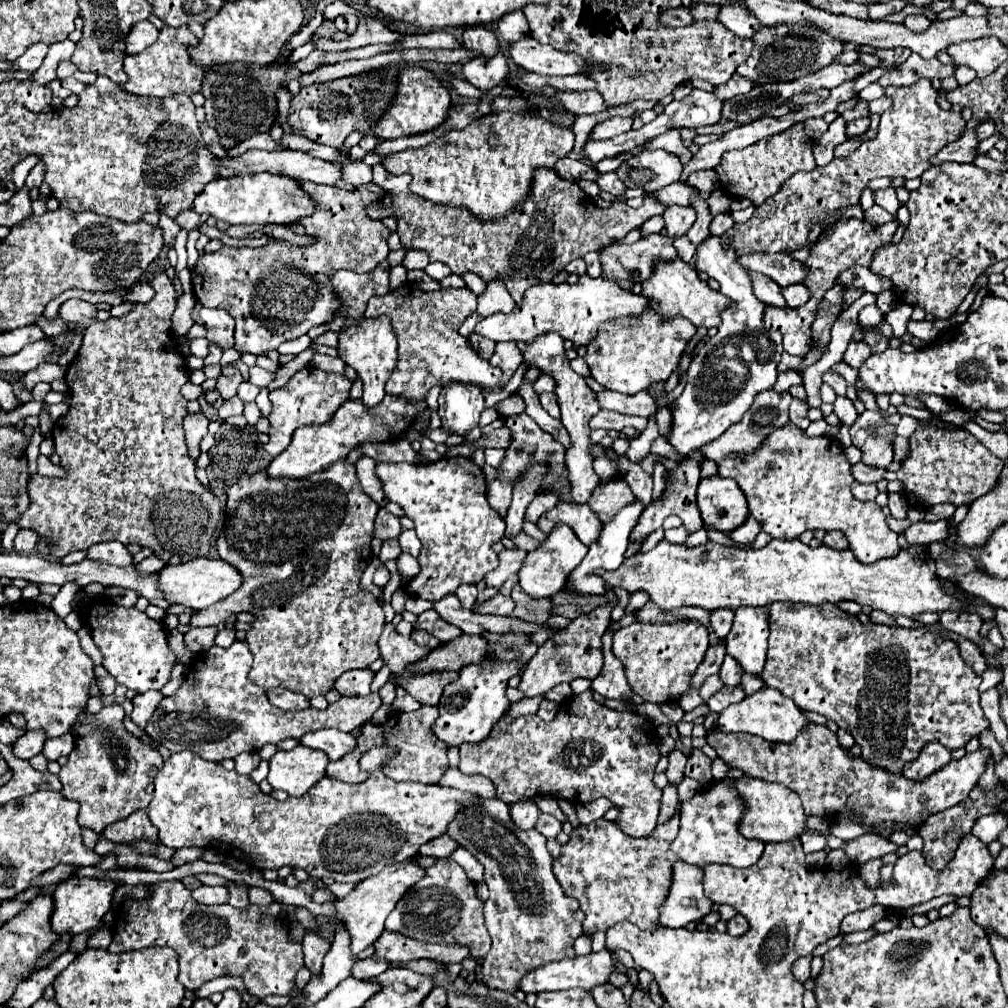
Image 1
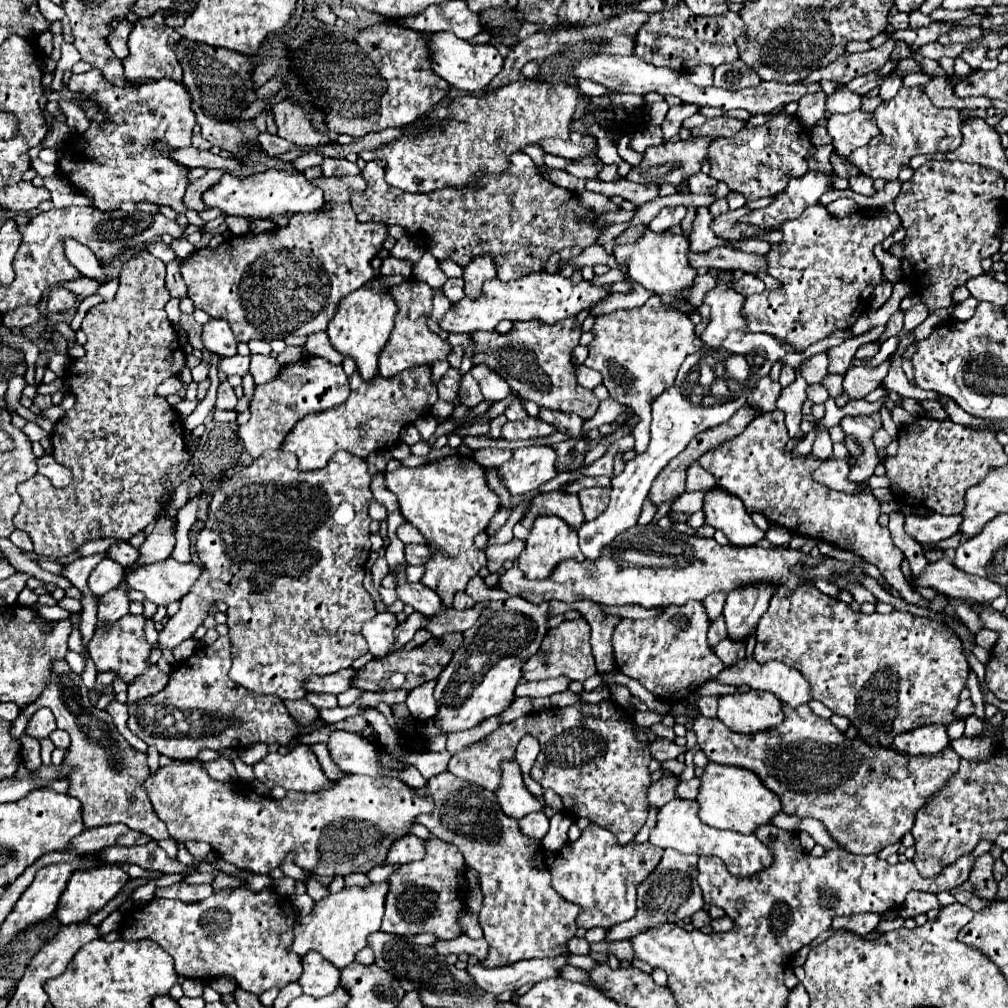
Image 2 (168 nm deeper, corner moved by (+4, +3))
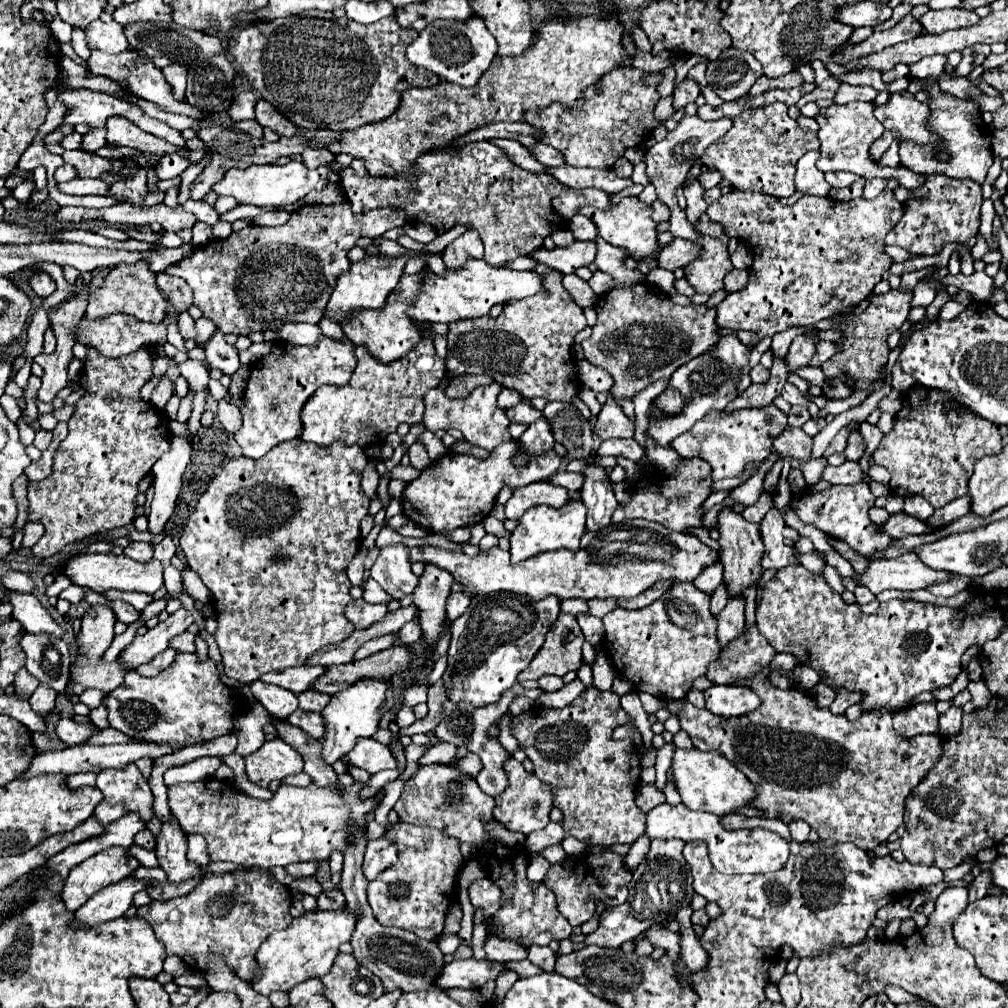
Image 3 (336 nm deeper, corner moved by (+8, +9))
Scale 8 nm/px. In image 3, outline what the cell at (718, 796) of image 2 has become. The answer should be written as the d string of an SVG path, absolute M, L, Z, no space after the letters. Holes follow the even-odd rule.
M677 748L673 756L673 778L687 808L711 812L715 816L725 816L735 812L737 808L745 808L753 802L755 796L755 788L749 782L749 778L717 752L703 752L697 748L691 750Z

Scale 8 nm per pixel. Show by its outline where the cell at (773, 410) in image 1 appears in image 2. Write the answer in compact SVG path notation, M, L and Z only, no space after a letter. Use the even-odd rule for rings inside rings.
M763 376L753 386L751 396L749 396L749 404L757 406L761 412L773 412L779 394L781 394L781 384L771 380L769 376Z

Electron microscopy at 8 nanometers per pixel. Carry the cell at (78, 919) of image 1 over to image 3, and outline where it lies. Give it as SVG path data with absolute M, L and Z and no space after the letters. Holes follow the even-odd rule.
M109 848L91 856L69 872L61 892L65 908L69 912L75 912L93 894L109 884L117 884L117 880L127 878L137 866L139 862L123 848Z

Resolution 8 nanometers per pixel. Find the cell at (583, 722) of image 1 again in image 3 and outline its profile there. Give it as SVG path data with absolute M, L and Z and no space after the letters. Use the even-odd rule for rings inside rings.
M597 688L583 690L565 708L545 708L535 704L529 712L511 718L511 734L519 740L521 750L535 766L535 774L553 792L553 804L563 812L563 828L577 840L591 840L593 844L633 844L645 830L645 814L635 804L635 790L641 782L639 752L633 742L617 742L611 738L613 730L631 720L619 704L615 692L601 692Z

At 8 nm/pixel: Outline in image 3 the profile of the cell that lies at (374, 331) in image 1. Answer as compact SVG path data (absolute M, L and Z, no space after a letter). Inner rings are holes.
M381 254L377 256L365 256L361 262L353 262L349 272L341 274L337 278L337 286L329 298L329 304L325 308L325 316L331 322L345 322L351 316L355 316L355 312L361 310L381 310L387 304L389 292L393 292L393 288L397 286L401 274L403 274L403 266L405 266L407 258L385 258Z

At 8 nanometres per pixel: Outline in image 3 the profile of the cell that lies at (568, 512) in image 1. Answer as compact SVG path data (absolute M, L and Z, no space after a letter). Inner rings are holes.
M533 482L529 486L513 490L513 496L505 504L505 516L511 520L519 520L533 506L565 506L569 502L569 490L561 486L553 486L551 482Z

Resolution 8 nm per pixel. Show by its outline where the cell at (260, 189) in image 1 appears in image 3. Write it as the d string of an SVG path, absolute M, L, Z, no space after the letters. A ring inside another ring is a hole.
M289 162L285 166L265 164L265 166L249 166L245 170L229 170L221 182L213 186L217 196L233 196L237 204L253 204L253 206L285 206L305 198L311 190L321 190L327 184L329 166L309 170L303 162Z

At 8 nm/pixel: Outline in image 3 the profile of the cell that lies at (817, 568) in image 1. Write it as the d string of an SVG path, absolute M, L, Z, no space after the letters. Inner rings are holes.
M611 524L611 528L601 528L601 530L597 530L597 532L585 532L585 536L581 538L581 548L579 548L577 552L565 552L565 550L559 550L559 552L543 552L541 556L533 556L533 558L529 558L529 560L523 560L521 564L513 564L513 562L509 560L509 552L505 552L505 550L501 550L501 548L493 548L493 550L487 552L487 554L481 552L481 554L475 556L475 558L467 558L463 552L451 552L451 550L443 550L443 548L435 548L435 546L415 546L415 548L411 548L409 560L411 560L411 562L423 562L423 564L425 564L425 562L431 562L431 564L435 564L435 566L439 566L439 568L449 570L449 572L453 574L453 578L465 586L465 592L467 592L467 594L515 592L515 594L527 594L527 596L533 598L533 600L543 600L545 596L557 596L559 600L565 600L565 598L581 598L581 600L589 600L589 598L635 598L635 596L639 596L641 592L649 590L653 584L657 584L657 582L661 582L661 580L673 580L673 584L693 582L705 568L709 568L709 566L713 566L715 562L719 562L719 552L717 552L717 550L711 550L709 546L705 546L705 544L703 544L697 536L693 536L693 534L669 532L667 528L613 528L613 526L617 526L617 524Z

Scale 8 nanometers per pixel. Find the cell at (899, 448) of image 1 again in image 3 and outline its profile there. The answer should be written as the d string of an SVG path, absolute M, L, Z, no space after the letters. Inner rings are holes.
M863 422L863 424L859 426L859 432L863 434L863 438L865 438L865 442L867 442L865 452L867 452L867 454L875 452L875 448L879 446L879 442L881 442L881 438L883 438L883 432L881 432L875 424L869 424L869 422Z

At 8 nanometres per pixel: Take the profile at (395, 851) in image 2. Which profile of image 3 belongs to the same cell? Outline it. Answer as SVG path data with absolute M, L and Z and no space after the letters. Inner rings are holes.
M385 838L371 840L367 844L365 862L363 862L365 878L375 880L377 874L383 872L385 868L389 868L393 862L397 862L397 846L393 846L393 842L385 840Z

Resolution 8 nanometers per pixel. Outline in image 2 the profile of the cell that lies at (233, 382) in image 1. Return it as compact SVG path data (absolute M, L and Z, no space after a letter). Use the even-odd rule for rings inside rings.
M227 380L221 382L219 390L217 390L215 408L219 408L219 410L235 410L235 404L237 404L237 396L235 396L231 384Z

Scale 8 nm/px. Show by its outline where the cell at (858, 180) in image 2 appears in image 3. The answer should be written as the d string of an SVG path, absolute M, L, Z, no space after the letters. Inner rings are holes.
M827 172L825 174L825 180L833 188L847 188L847 186L851 186L857 180L857 176L851 174L851 172Z

